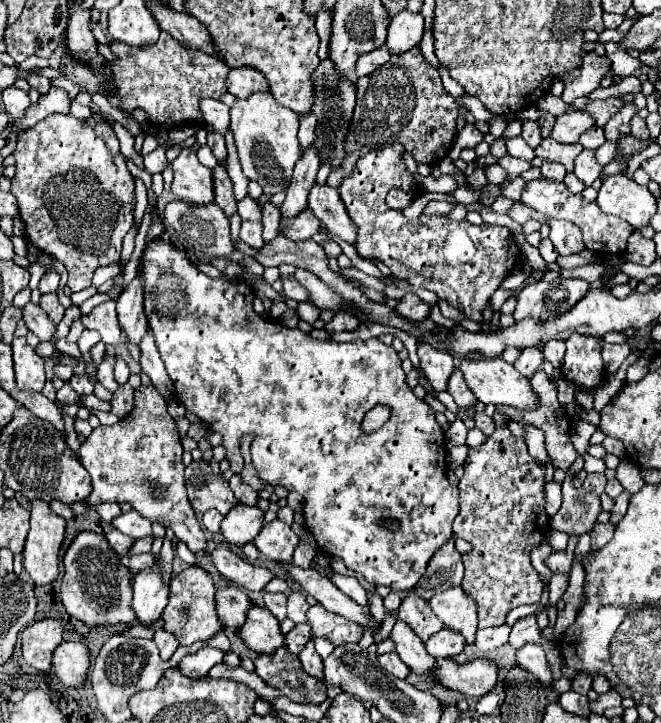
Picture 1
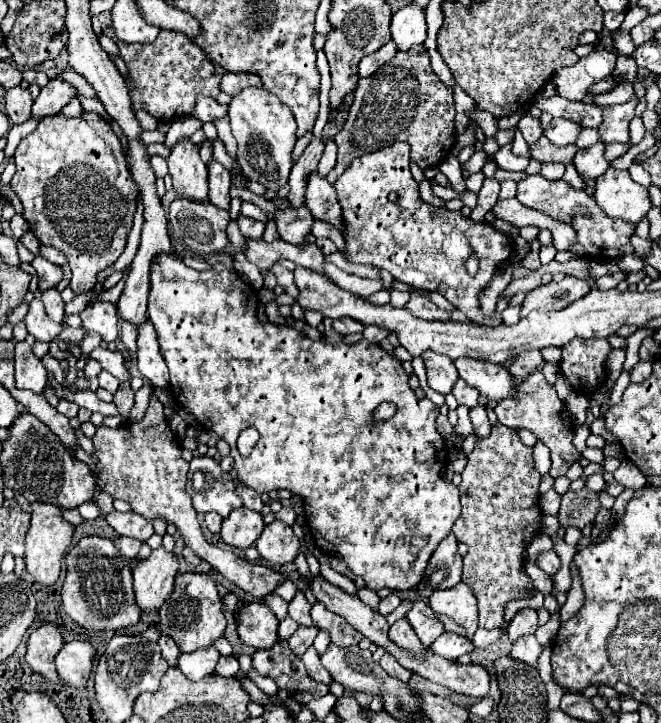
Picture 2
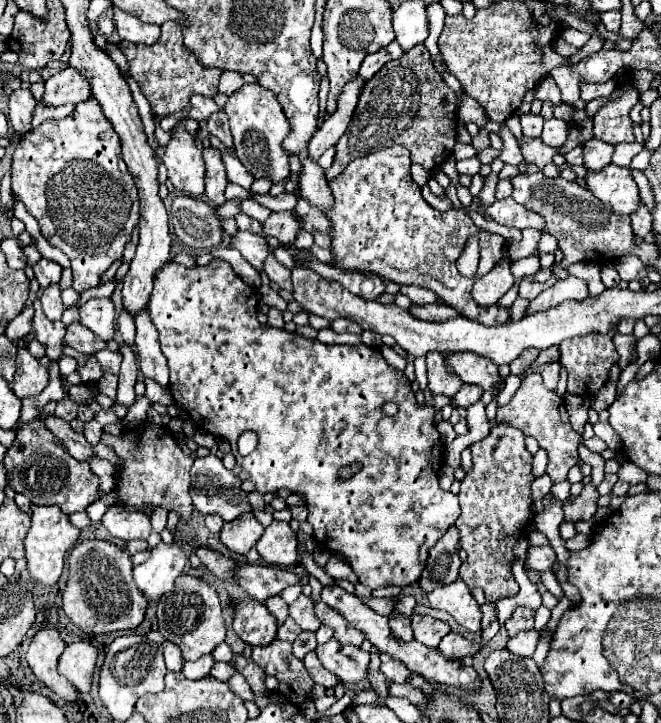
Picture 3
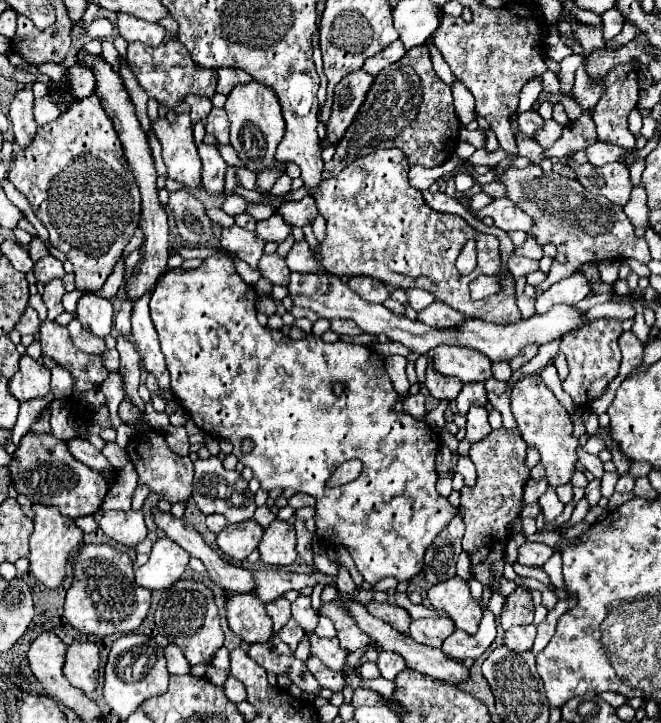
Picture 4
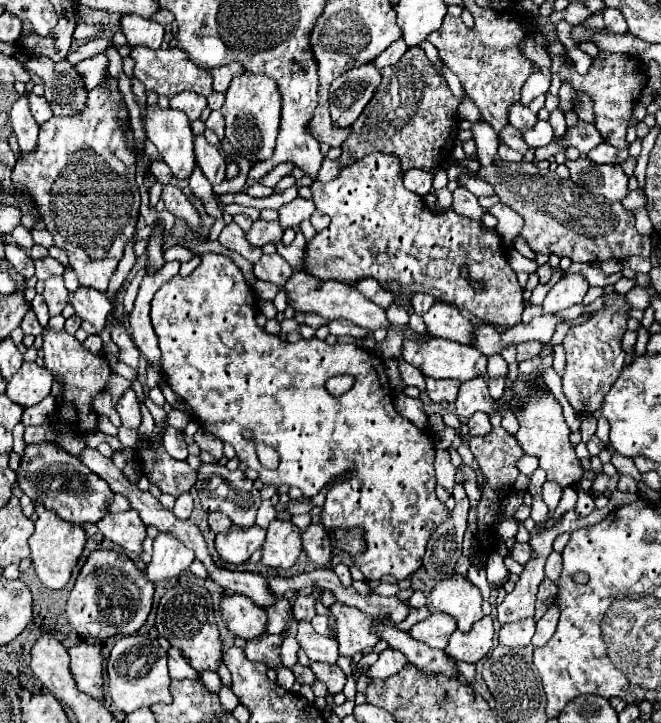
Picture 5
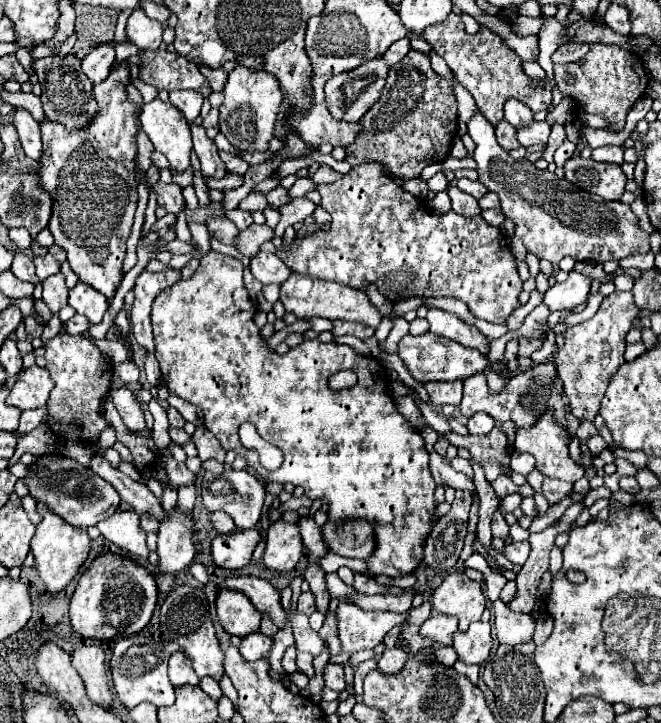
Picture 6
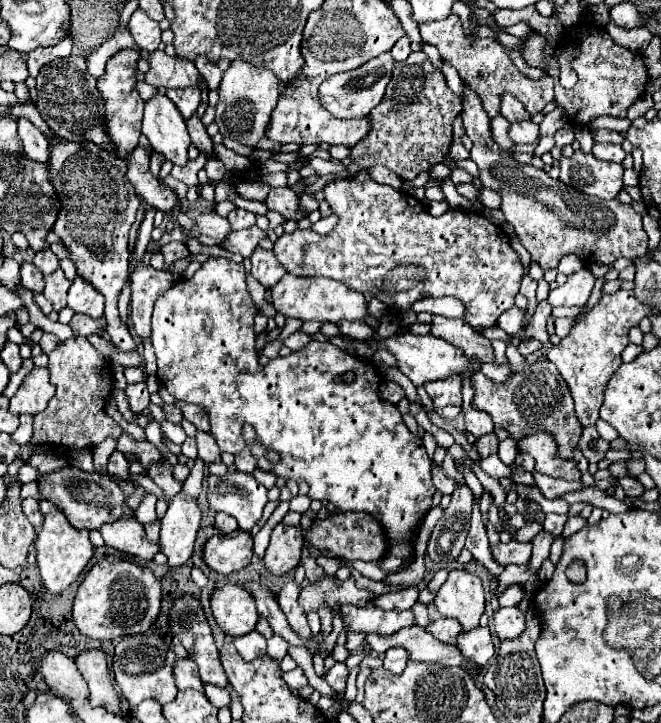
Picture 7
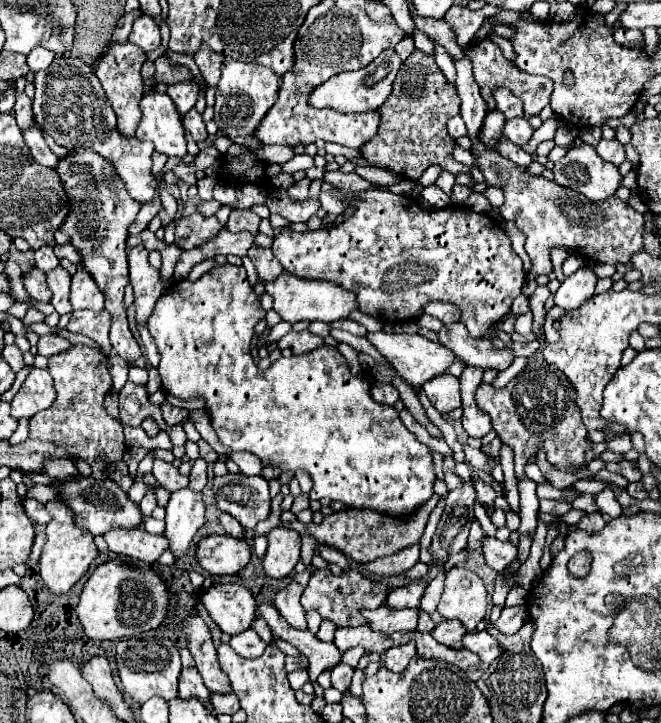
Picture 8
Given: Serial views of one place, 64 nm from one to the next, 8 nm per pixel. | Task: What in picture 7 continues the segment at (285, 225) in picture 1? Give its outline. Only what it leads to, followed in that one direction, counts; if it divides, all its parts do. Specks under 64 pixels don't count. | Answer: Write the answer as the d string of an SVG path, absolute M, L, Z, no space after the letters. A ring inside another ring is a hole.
M252 226L252 228L246 228L246 230L230 232L224 238L224 242L220 242L220 248L234 252L234 254L242 254L246 258L246 256L252 256L254 248L258 246L258 242L262 238L266 238L266 232L260 230L258 226Z

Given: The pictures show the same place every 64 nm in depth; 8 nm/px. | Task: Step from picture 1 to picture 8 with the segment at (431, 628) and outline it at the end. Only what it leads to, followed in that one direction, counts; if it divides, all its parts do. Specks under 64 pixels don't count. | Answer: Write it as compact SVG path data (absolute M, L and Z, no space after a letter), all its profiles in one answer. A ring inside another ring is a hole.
M444 620L432 632L436 642L440 642L440 644L444 644L448 648L464 648L462 646L464 634L466 634L466 628L458 620Z

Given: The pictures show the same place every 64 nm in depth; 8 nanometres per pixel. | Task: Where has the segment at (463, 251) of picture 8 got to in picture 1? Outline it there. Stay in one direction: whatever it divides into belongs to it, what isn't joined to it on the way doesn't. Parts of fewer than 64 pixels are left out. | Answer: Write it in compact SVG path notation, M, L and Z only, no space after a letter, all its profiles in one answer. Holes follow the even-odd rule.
M402 144L372 150L356 162L352 174L342 178L338 192L358 230L354 248L366 260L384 262L394 278L406 280L416 288L432 290L470 320L482 324L482 310L502 280L518 266L520 248L504 226L474 226L468 220L446 220L446 214L408 220L402 210L388 208L384 198L390 188L400 188L408 194L416 192L416 178L402 162L404 152L406 148Z

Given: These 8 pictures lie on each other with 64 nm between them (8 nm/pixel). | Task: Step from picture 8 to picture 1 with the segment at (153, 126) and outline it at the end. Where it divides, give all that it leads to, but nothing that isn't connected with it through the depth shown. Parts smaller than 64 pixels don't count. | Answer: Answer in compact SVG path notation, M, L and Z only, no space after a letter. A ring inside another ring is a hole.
M182 148L170 168L174 172L172 192L176 198L190 204L212 202L212 170L200 164L194 148Z

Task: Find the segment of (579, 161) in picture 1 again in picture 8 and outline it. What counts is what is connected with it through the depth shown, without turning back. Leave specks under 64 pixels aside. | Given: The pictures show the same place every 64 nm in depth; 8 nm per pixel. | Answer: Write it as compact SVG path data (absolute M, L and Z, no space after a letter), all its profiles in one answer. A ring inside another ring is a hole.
M600 140L596 146L598 156L602 156L606 162L612 162L620 166L624 162L624 146L618 140Z

